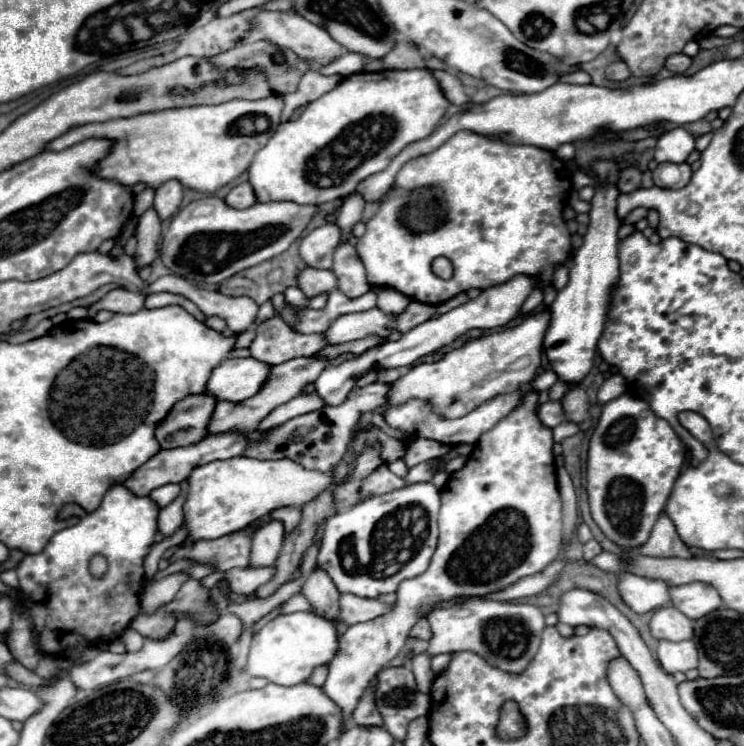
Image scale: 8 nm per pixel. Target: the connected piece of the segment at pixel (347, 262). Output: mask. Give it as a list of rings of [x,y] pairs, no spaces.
[[[341,243],[337,247],[333,259],[333,273],[339,279],[339,291],[351,299],[365,295],[371,289],[365,267],[351,243]]]

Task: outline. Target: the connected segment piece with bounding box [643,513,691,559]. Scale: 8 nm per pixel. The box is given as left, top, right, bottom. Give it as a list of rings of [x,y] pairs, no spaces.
[[[665,513],[659,517],[649,541],[643,545],[643,555],[649,555],[649,557],[679,557],[679,559],[691,557],[685,543],[675,533],[675,525],[671,525],[671,519]]]

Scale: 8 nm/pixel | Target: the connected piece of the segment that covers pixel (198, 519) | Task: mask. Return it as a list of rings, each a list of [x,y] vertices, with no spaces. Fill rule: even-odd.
[[[233,457],[193,469],[187,481],[189,497],[183,505],[183,511],[189,525],[189,535],[185,543],[193,543],[197,539],[217,539],[227,533],[239,531],[279,507],[305,507],[333,483],[333,477],[331,471],[323,473],[303,469],[303,465],[287,459],[259,461],[247,457]]]

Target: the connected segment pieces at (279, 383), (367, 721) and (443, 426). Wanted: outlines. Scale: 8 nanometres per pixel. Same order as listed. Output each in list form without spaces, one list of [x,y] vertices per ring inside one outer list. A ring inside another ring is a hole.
[[[297,357],[291,361],[285,361],[281,365],[275,365],[267,377],[267,381],[261,385],[259,393],[255,393],[255,397],[249,397],[247,401],[241,403],[229,403],[229,401],[219,401],[215,405],[215,411],[207,423],[207,433],[209,435],[219,435],[219,433],[241,433],[241,435],[249,435],[255,425],[269,413],[273,411],[277,405],[287,403],[291,397],[297,397],[301,393],[301,387],[305,383],[311,383],[319,377],[319,373],[325,369],[325,361],[315,359],[315,357]]]
[[[371,681],[371,685],[367,687],[367,693],[363,695],[363,701],[359,701],[353,713],[353,723],[363,727],[383,727],[379,711],[375,709],[375,701],[371,701],[371,689],[375,689],[375,681]]]
[[[515,391],[511,395],[503,395],[503,397],[495,397],[495,401],[487,401],[487,405],[481,405],[479,409],[475,409],[475,413],[469,413],[467,417],[461,417],[455,421],[443,421],[439,415],[431,413],[431,409],[427,409],[427,405],[423,405],[423,401],[409,401],[407,405],[401,405],[399,409],[389,409],[385,413],[385,421],[391,427],[403,427],[413,435],[435,439],[435,441],[447,443],[447,445],[477,443],[483,433],[493,429],[503,417],[507,417],[507,413],[511,413],[519,405],[519,397],[521,397],[521,391]]]

